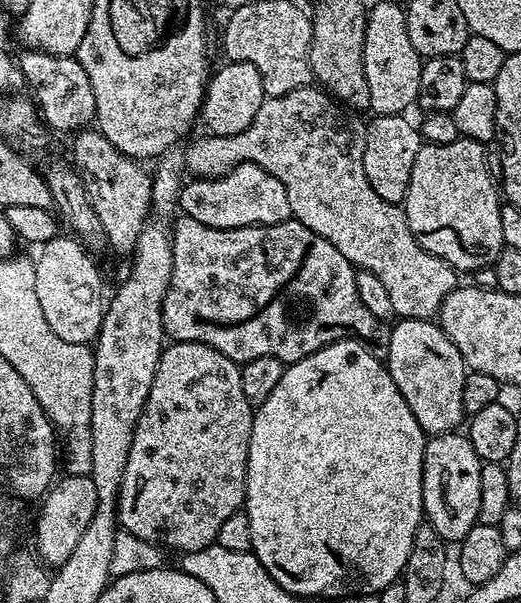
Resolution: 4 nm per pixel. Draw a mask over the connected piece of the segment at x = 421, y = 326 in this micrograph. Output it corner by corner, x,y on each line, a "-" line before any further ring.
402,318
392,323
389,331
389,345
387,347
387,365
391,380
395,380
395,388
403,392
403,400
407,400
407,408
411,408
411,416
419,420
419,428
427,436
435,434
451,434
457,426
466,421
467,415
463,408
463,384
467,367
459,348
451,344
451,340
443,333
436,321
427,318

